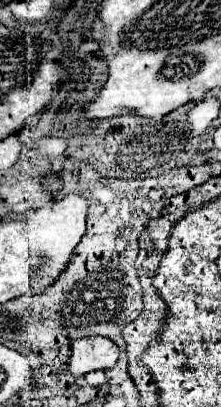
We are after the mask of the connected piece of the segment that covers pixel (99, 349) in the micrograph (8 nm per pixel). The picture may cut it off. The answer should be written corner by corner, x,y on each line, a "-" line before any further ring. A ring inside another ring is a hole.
90,336
72,342
68,370
72,376
84,376
94,370
108,370
118,362
118,346
104,336

